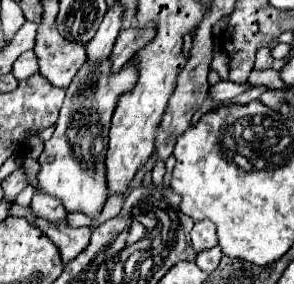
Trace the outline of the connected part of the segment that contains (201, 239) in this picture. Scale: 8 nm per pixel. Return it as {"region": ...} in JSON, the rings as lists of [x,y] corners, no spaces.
{"region":[[[210,220],[196,222],[194,228],[192,228],[192,248],[196,252],[200,252],[200,250],[212,248],[216,244],[218,244],[218,240],[216,240],[216,226]]]}

